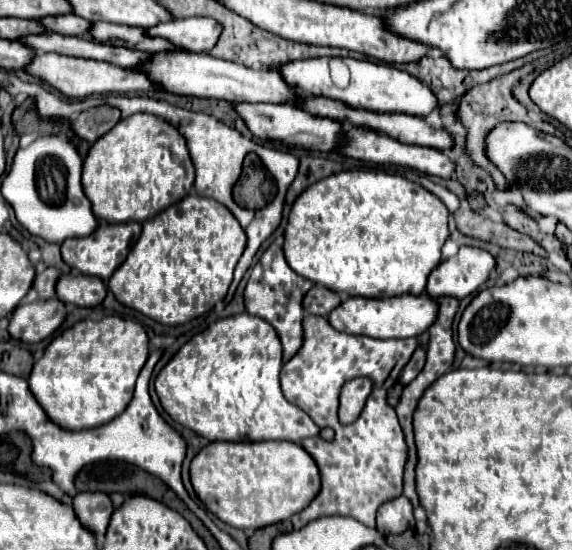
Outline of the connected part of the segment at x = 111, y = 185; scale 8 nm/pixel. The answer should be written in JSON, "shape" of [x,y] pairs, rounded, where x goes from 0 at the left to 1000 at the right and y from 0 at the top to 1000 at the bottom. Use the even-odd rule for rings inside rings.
{"shape":[[[259,205],[210,216],[192,242],[157,267],[147,289],[147,351],[161,369],[164,391],[185,405],[248,405],[325,358],[336,336],[339,300],[322,249],[304,227]]]}

